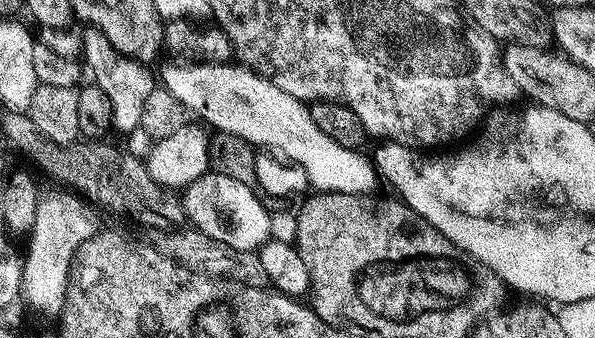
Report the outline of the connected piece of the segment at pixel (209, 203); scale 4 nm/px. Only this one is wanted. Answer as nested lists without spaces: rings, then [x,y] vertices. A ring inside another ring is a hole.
[[[210,170],[183,189],[182,199],[187,219],[192,220],[195,231],[217,240],[219,244],[234,250],[256,252],[270,240],[271,215],[269,209],[264,209],[265,201],[258,195],[257,189],[242,186],[242,182],[226,178],[226,174]]]

